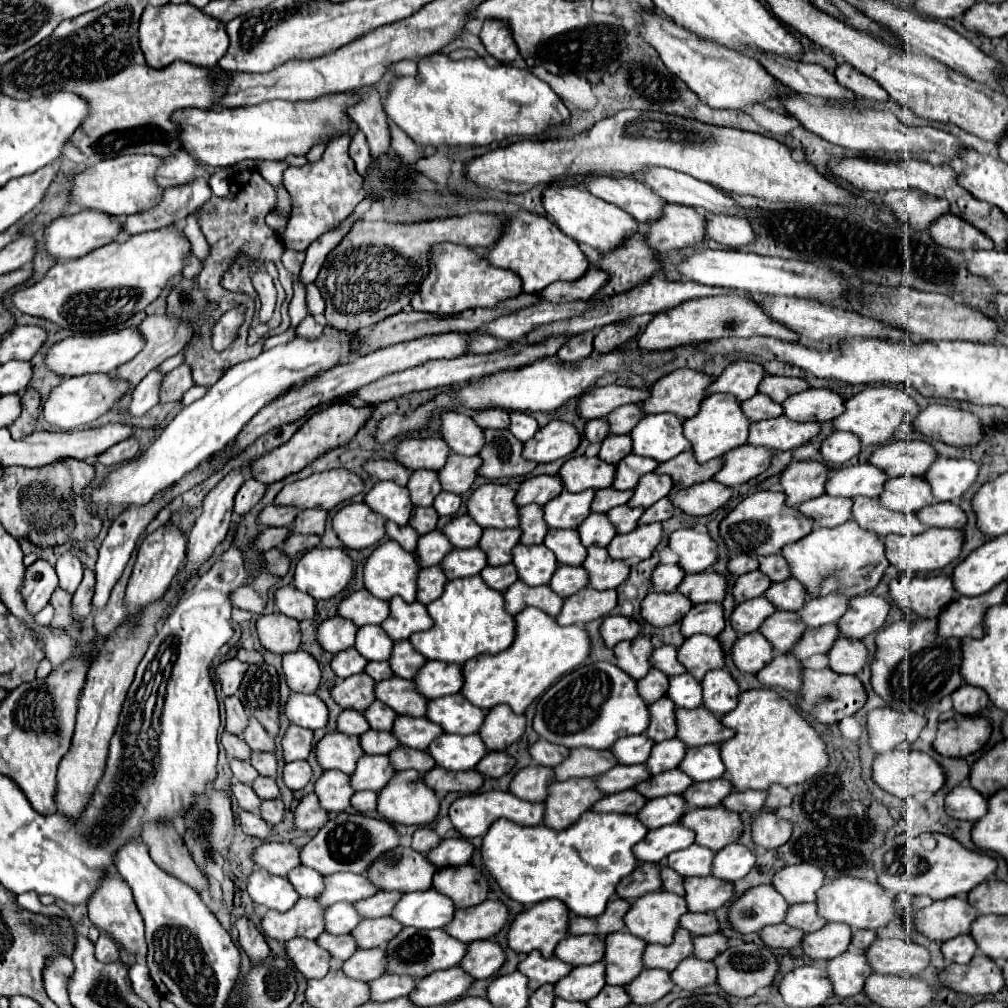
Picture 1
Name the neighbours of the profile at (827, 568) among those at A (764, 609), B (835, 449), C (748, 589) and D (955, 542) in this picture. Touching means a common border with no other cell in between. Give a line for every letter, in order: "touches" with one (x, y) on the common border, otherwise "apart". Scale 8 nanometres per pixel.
A: apart
B: apart
C: apart
D: touches (885, 551)

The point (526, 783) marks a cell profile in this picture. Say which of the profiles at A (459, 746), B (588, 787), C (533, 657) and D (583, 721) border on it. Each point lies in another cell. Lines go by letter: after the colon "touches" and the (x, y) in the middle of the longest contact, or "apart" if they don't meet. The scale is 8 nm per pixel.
A: apart
B: touches (548, 790)
C: apart
D: apart

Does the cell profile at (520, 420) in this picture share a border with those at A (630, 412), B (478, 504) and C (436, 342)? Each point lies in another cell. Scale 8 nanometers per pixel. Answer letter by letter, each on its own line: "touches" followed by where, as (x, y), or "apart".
A: apart
B: apart
C: apart

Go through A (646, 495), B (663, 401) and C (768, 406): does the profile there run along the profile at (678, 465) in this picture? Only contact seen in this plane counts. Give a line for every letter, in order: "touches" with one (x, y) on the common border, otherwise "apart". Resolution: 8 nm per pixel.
A: touches (667, 475)
B: apart
C: apart

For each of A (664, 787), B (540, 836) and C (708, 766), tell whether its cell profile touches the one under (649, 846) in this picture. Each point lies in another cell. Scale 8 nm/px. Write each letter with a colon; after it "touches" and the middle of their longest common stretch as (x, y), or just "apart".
A: apart
B: touches (637, 843)
C: apart

